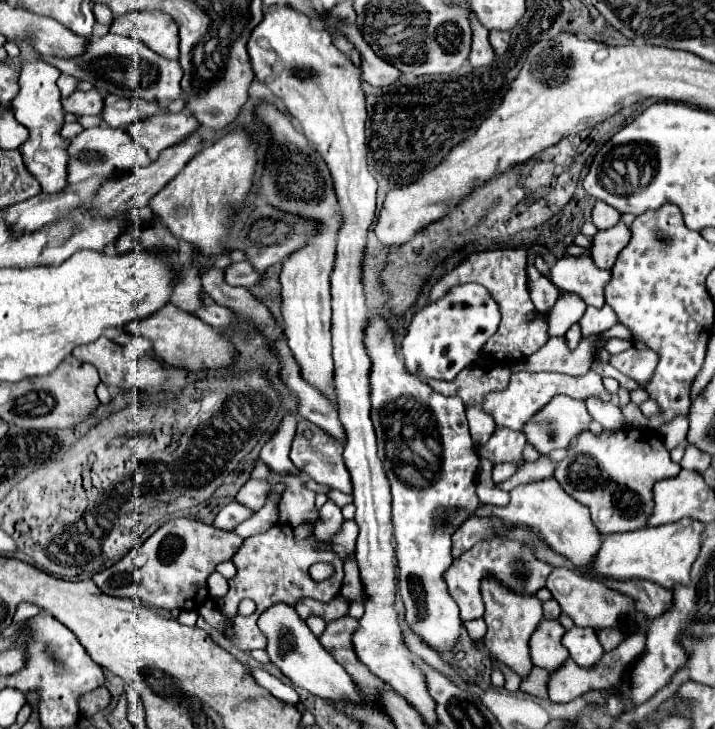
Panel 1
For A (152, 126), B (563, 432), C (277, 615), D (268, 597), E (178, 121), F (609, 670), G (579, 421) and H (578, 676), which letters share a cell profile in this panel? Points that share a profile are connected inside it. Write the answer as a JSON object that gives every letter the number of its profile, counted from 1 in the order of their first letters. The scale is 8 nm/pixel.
{"A":1,"B":2,"C":3,"D":4,"E":1,"F":5,"G":2,"H":5}

